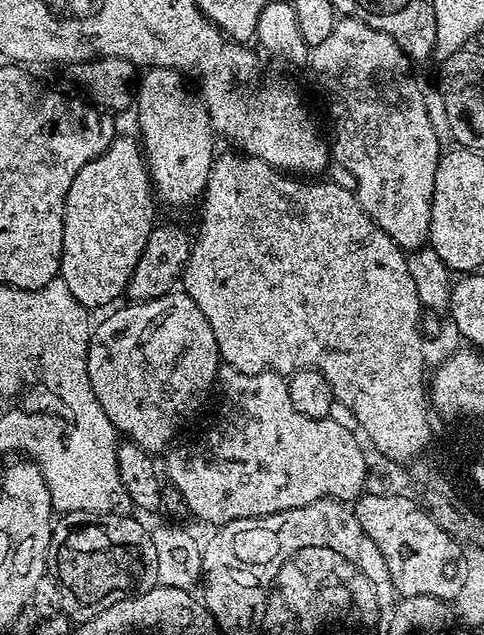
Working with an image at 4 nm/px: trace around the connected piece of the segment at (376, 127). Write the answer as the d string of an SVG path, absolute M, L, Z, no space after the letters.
M343 17L336 20L333 32L325 43L310 50L310 65L319 76L319 85L327 96L327 109L335 120L334 160L336 157L355 176L354 188L363 210L381 227L381 231L385 231L385 235L399 244L400 249L422 250L428 244L431 231L431 200L441 156L441 137L429 117L428 98L423 98L411 74L412 62L389 35L361 23L355 17Z

